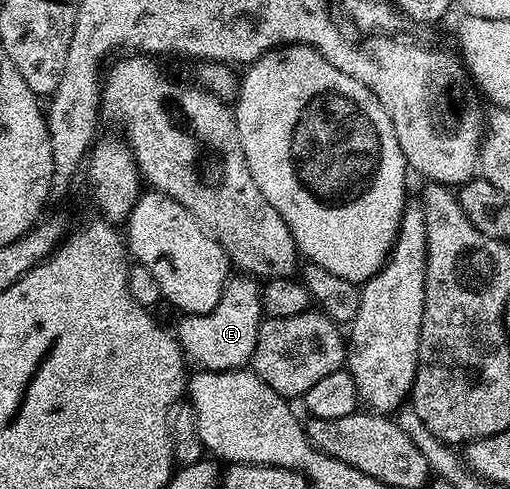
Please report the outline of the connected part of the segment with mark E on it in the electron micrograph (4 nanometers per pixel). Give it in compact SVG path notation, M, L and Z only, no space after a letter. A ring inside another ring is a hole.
M231 277L226 280L226 288L216 305L208 313L199 315L182 315L179 318L176 338L182 346L182 354L195 368L203 371L236 371L245 368L254 358L256 341L264 322L262 314L262 288L259 280L254 277Z

